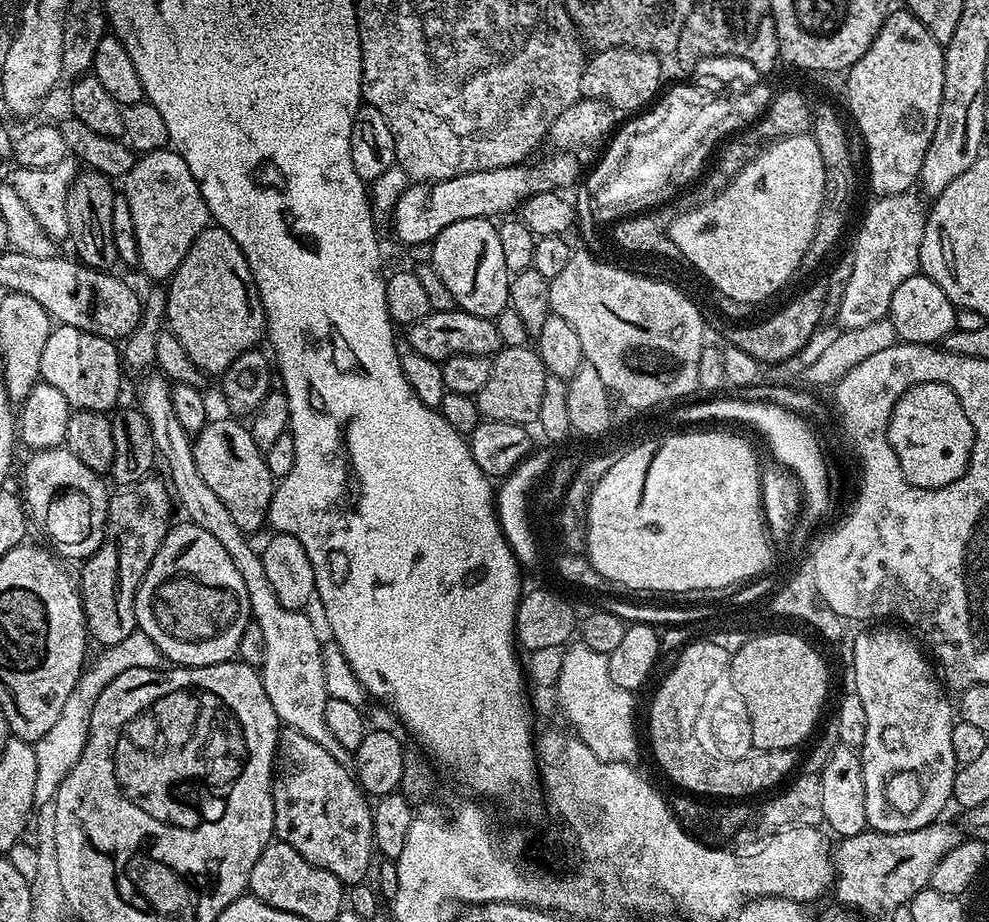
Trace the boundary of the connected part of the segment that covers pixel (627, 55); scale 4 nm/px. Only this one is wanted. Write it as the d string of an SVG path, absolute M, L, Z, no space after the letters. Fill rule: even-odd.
M605 48L597 51L593 56L596 57L593 60L591 57L585 63L582 74L580 94L583 99L601 100L620 114L639 113L657 99L661 91L661 61L655 55L649 52L635 52L630 48Z

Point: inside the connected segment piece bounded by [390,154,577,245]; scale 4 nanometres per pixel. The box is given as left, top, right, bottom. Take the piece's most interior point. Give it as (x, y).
(424, 209)

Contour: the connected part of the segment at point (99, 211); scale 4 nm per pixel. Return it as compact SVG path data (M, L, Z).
M84 170L77 175L66 198L66 222L68 236L76 247L74 256L88 268L112 270L118 264L110 234L110 218L114 214L114 198L117 193L108 184L111 184L109 177L103 176L100 172Z

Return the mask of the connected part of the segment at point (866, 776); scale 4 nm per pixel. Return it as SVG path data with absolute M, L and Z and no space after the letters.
M896 626L869 628L872 628L869 632L858 633L852 644L854 691L866 710L865 740L859 749L862 778L866 782L866 818L873 832L909 832L933 823L939 817L936 815L952 800L958 767L954 745L950 742L954 704L948 701L949 693L938 679L925 649L907 631Z

